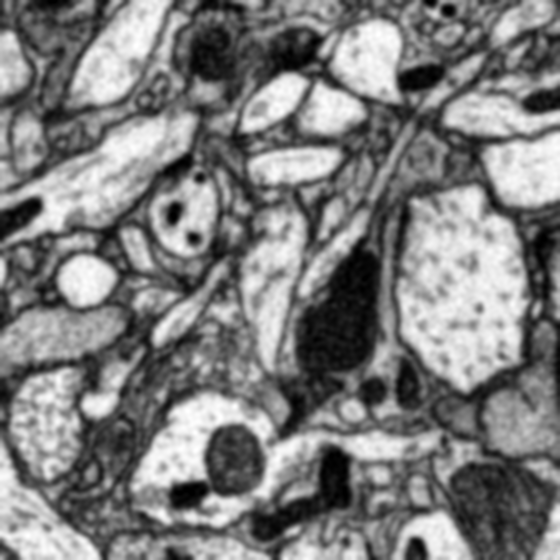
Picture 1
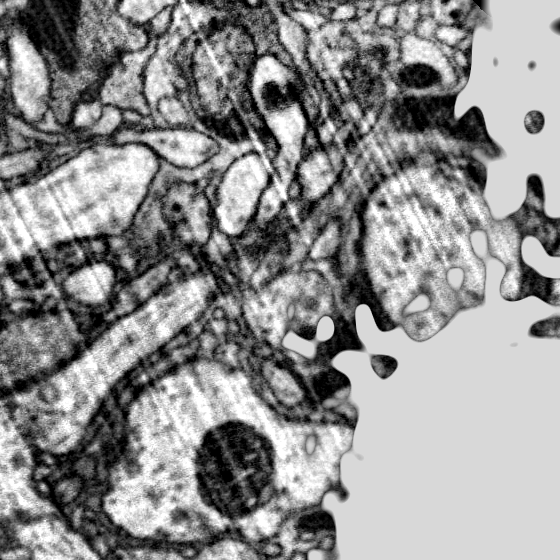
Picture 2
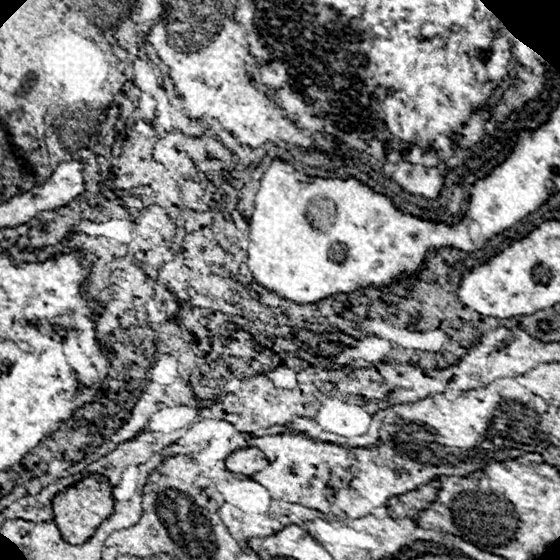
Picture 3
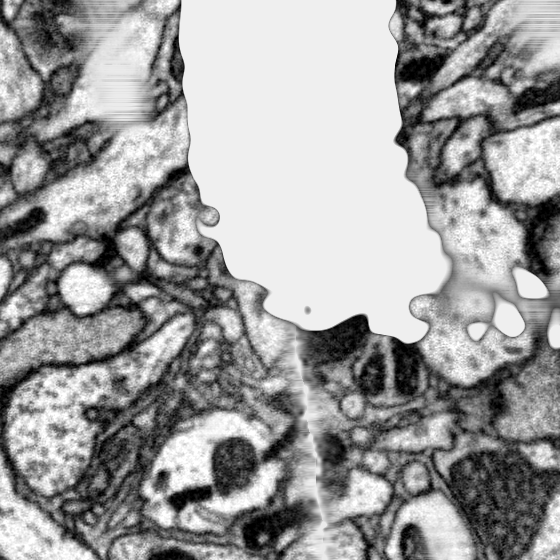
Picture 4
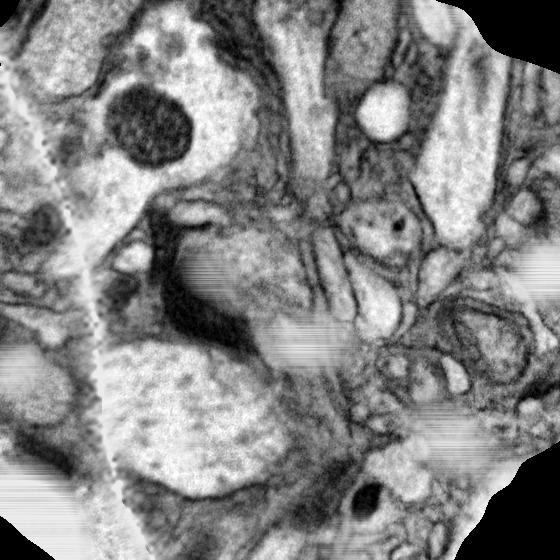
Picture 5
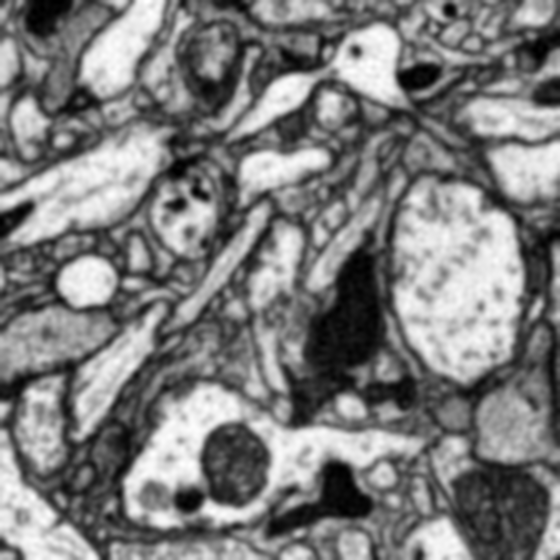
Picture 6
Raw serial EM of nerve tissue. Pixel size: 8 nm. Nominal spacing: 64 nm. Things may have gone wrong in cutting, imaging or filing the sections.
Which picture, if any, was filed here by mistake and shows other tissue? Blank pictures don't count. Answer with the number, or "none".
3

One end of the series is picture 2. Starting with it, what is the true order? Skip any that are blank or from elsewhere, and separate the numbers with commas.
2, 5, 6, 1, 4

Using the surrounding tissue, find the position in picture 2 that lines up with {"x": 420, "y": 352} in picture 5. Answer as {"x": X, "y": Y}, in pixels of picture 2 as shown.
{"x": 265, "y": 116}

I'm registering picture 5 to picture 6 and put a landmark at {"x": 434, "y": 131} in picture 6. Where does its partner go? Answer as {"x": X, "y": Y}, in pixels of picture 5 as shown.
{"x": 311, "y": 482}

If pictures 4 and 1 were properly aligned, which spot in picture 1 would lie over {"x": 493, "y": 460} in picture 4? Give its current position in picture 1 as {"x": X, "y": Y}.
{"x": 494, "y": 470}

